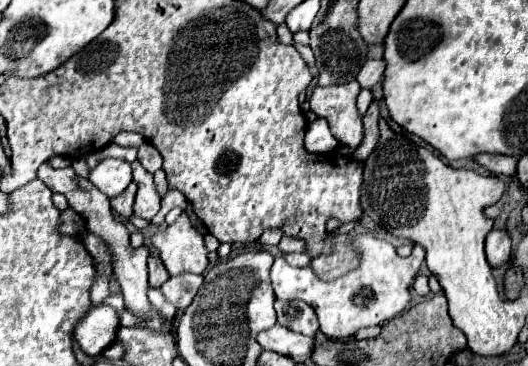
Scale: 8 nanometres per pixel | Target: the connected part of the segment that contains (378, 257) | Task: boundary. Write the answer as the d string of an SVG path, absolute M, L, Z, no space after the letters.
M373 233L353 235L351 249L355 249L359 255L359 265L333 281L319 279L311 267L291 267L285 257L277 257L271 267L275 297L281 301L301 299L309 303L319 317L321 333L329 339L347 339L363 327L383 325L403 313L411 299L409 287L421 263L425 261L425 249L421 245L415 245L413 253L403 259L397 255L397 249L389 241Z

